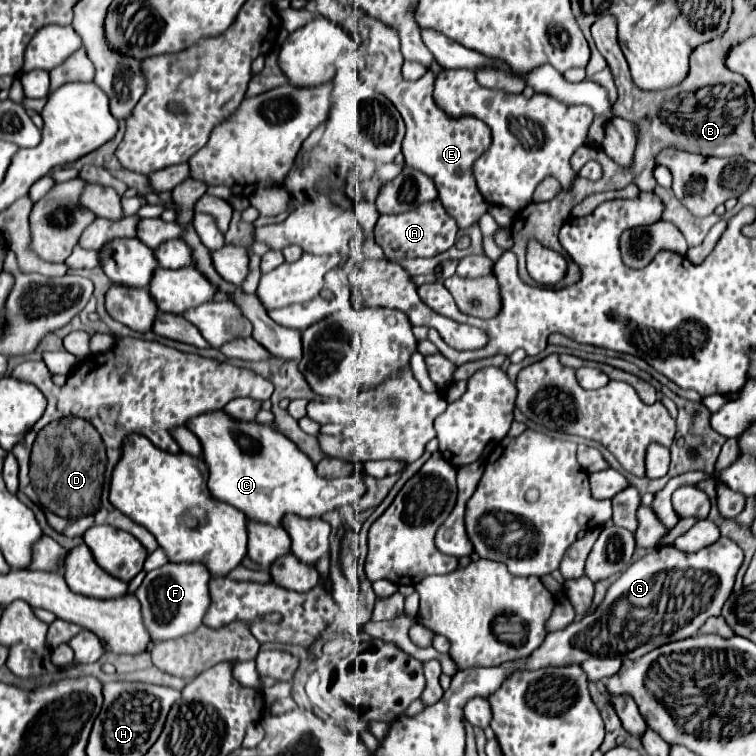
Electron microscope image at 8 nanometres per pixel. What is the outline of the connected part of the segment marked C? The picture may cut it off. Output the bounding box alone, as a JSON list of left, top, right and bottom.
[186,411,366,525]

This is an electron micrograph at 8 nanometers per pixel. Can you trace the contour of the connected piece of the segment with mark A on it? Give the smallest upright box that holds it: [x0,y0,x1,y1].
[374,199,456,259]

